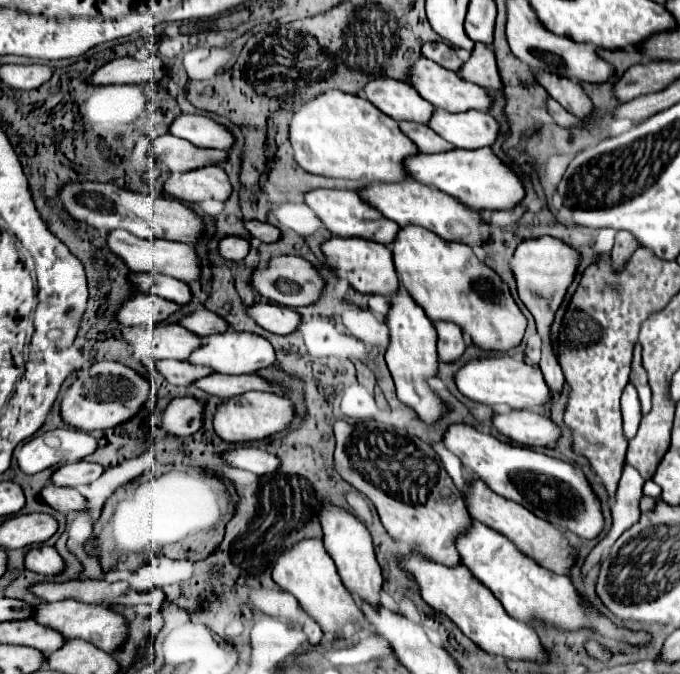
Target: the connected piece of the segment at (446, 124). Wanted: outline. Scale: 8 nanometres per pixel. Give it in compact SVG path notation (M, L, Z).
M441 108L433 110L429 128L441 138L451 142L455 148L483 148L491 146L497 138L499 124L487 112L447 112Z

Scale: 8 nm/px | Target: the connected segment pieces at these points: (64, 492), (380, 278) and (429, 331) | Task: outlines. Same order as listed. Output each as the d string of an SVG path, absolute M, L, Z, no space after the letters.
M45 486L41 490L41 498L45 504L49 504L57 512L77 512L77 510L87 510L85 498L75 490L75 488L59 488L59 486Z
M331 236L321 244L321 254L331 268L331 274L337 276L339 280L345 280L353 290L361 294L379 294L379 296L389 296L397 286L399 278L395 274L393 266L393 254L387 246L369 242L365 238L341 238L341 236Z
M399 286L389 296L389 312L385 316L385 322L389 328L389 348L385 352L385 360L387 360L387 366L395 380L397 398L405 406L413 408L425 424L433 424L445 410L443 402L433 394L433 390L425 382L429 376L435 376L435 372L437 372L435 326L423 312L423 308L411 298L411 294L403 286Z

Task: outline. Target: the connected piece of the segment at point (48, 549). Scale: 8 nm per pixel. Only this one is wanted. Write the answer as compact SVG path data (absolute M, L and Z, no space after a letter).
M35 546L25 556L25 568L39 572L39 574L59 574L63 570L63 558L57 554L53 546Z

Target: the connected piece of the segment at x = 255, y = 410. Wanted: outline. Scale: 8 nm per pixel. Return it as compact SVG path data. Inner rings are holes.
M245 392L237 398L223 400L217 404L213 414L213 428L219 438L225 442L247 442L247 440L263 440L279 430L285 430L293 418L293 404L287 398L269 392Z

